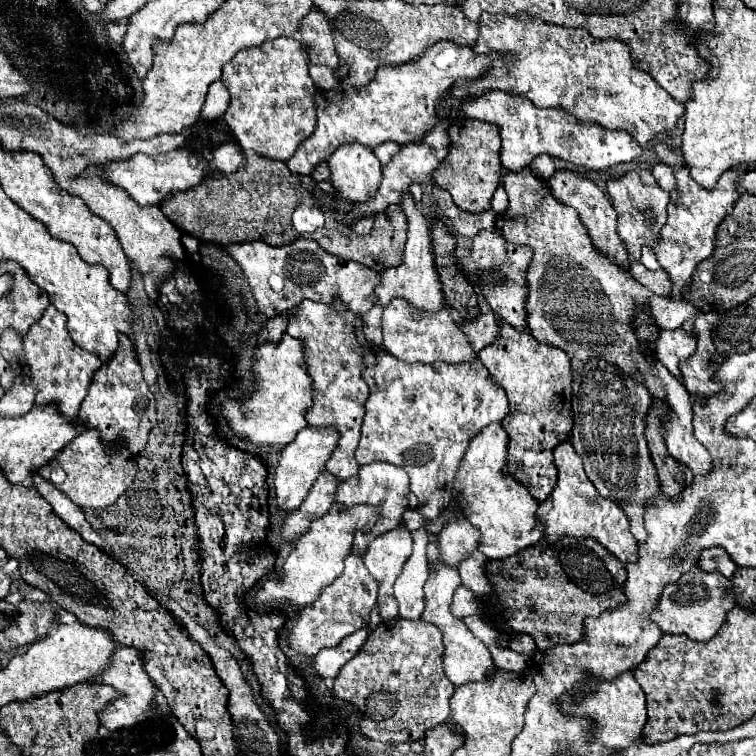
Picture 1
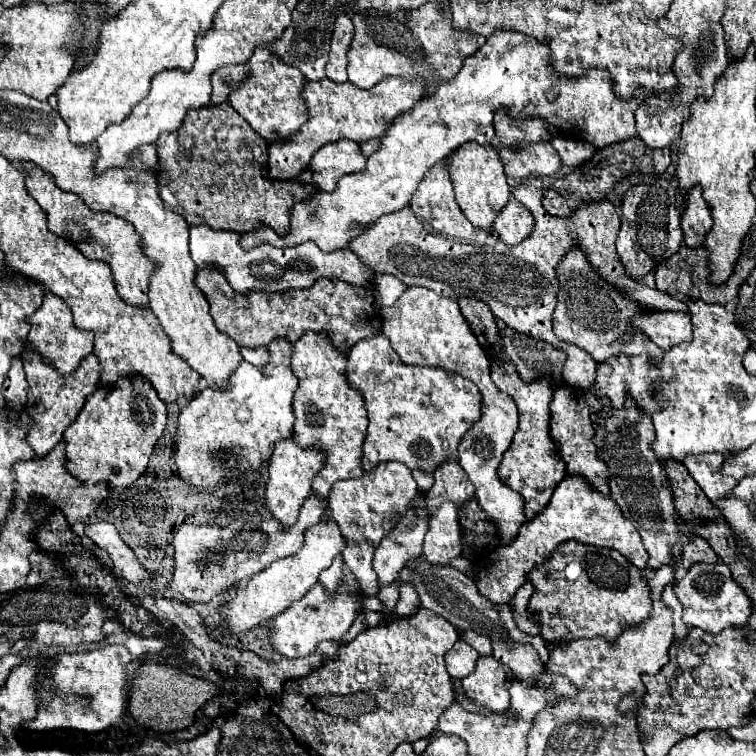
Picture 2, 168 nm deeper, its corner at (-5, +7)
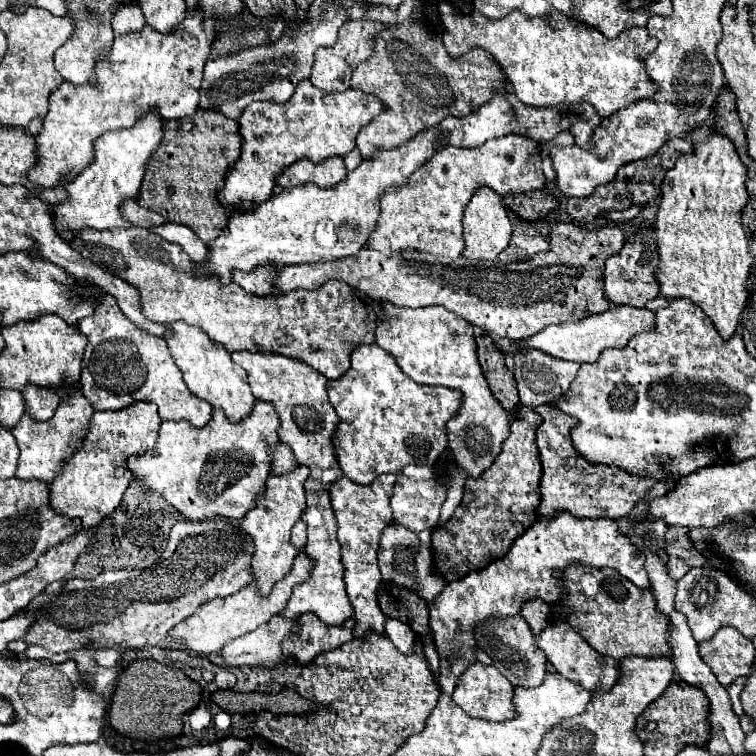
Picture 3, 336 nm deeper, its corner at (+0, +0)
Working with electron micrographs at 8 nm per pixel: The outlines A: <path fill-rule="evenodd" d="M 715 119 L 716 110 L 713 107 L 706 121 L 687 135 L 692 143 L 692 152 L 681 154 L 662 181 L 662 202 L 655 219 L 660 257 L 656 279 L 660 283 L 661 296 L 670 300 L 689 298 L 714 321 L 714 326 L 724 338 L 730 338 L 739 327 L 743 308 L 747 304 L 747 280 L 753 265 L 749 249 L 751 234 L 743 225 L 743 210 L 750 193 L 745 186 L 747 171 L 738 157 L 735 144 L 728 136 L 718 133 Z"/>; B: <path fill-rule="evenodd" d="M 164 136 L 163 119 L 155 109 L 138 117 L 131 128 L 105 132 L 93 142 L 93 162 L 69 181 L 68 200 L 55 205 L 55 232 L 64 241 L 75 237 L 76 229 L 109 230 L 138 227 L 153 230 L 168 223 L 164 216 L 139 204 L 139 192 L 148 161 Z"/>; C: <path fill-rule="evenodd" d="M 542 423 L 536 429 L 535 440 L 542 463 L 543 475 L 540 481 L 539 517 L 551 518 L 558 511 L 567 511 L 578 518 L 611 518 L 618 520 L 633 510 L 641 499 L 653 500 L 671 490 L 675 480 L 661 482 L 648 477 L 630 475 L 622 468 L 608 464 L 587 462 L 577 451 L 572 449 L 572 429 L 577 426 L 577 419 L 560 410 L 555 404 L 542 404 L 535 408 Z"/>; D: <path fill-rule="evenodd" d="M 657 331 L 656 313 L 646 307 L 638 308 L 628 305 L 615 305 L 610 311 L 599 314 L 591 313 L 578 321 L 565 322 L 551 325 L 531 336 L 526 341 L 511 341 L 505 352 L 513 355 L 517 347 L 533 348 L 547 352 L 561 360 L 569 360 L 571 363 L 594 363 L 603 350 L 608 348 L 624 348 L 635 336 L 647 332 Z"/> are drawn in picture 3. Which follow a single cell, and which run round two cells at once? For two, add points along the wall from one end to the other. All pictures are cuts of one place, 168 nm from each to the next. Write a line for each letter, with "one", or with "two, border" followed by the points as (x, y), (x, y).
A: one
B: two, border (138, 195), (125, 197), (118, 206), (119, 214), (130, 225)
C: one
D: one

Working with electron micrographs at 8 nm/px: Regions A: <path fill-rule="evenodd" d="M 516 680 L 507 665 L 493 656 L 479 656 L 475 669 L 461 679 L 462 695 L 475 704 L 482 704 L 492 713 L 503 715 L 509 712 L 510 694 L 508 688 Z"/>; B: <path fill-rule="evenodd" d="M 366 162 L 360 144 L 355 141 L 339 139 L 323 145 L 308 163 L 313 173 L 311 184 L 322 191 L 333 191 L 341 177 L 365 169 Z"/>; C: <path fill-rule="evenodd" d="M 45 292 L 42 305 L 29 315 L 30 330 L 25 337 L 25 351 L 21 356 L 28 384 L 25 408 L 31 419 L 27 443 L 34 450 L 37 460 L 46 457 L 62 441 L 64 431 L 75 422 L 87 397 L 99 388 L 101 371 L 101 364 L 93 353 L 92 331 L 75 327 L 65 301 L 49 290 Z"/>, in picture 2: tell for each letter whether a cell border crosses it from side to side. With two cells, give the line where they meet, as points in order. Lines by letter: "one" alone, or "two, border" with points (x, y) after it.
A: one
B: one
C: two, border (25, 351), (35, 352), (64, 375), (74, 371), (92, 353)

